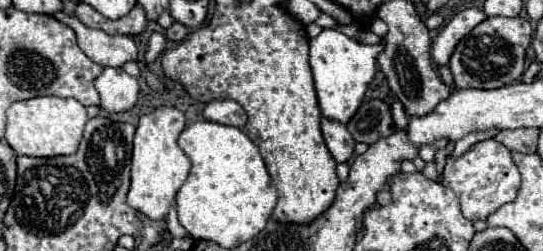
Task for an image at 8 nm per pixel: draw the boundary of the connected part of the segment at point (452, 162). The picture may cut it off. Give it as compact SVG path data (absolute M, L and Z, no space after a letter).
M495 138L479 142L471 146L463 156L447 158L445 172L443 172L443 182L445 188L451 188L459 202L463 216L471 222L475 220L487 220L497 208L503 204L509 204L517 198L517 190L521 186L521 174L511 158L511 152L507 146L499 144Z

